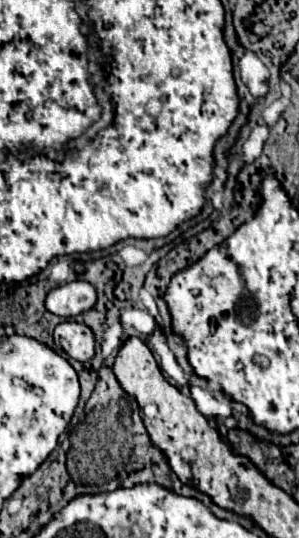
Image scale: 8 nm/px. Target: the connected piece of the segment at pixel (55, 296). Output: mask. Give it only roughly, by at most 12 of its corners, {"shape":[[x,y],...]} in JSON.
{"shape":[[70,282],[48,292],[56,316],[78,316],[96,304],[90,282]]}

